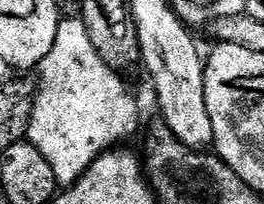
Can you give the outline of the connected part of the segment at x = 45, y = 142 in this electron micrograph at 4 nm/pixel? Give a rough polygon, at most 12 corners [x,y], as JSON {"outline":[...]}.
{"outline":[[61,21],[27,141],[67,188],[140,126],[140,106]]}

